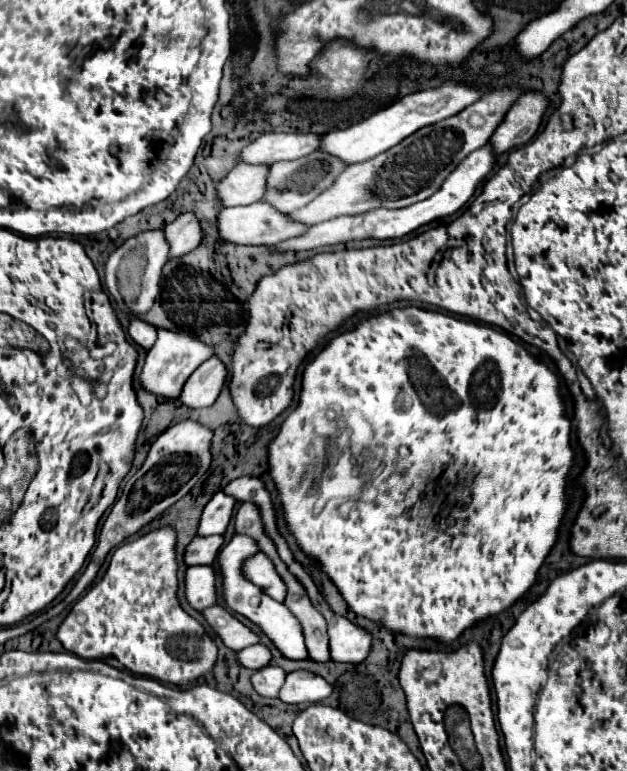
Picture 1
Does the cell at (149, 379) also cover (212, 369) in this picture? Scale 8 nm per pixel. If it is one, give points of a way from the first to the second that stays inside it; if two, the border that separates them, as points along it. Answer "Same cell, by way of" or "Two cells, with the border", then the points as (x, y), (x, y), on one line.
Two cells, with the border (178, 399), (189, 376), (203, 362), (206, 362), (214, 355)

